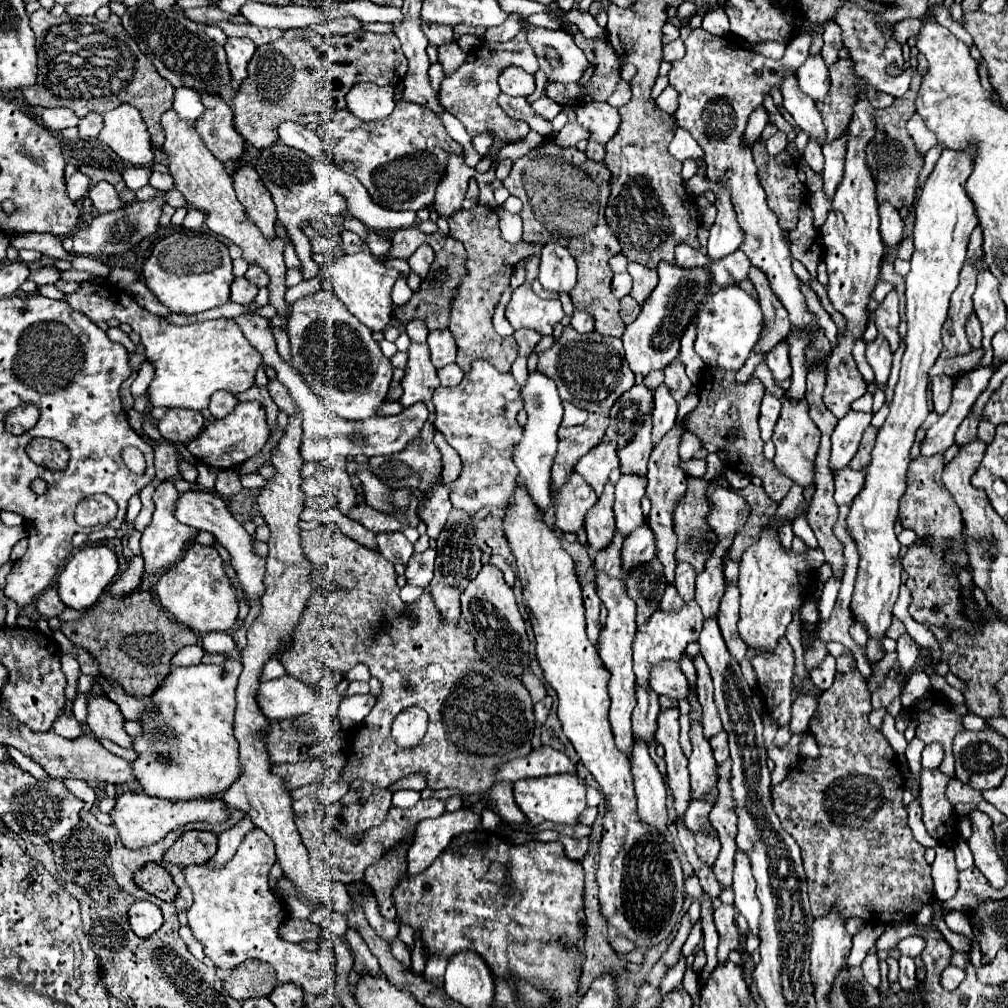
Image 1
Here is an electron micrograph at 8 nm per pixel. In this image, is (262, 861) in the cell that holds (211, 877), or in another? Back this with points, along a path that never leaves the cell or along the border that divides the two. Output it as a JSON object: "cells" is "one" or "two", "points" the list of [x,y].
{"cells":"one","points":[[261,860]]}

